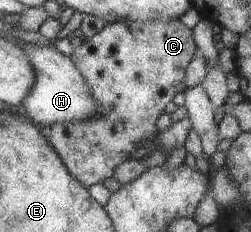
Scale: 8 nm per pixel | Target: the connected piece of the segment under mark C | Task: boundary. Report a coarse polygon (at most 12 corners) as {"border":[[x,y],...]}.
{"border":[[181,19],[116,20],[73,49],[100,105],[46,132],[85,186],[116,177],[188,88]]}

